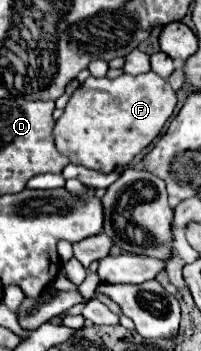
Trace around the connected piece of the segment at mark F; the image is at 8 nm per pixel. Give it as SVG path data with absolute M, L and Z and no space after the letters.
M154 72L118 78L90 76L76 88L64 114L54 126L56 148L70 158L70 162L84 164L86 168L112 172L126 168L164 128L166 120L176 108L176 92L170 82Z

